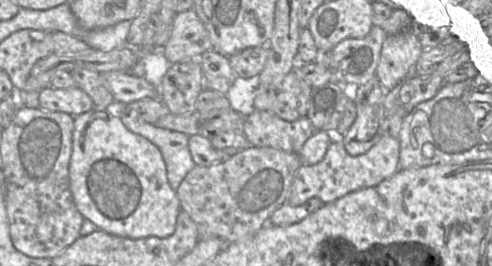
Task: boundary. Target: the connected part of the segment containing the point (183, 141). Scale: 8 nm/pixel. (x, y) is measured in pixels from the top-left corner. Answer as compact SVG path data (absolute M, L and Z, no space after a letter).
M115 102L107 109L118 116L130 131L143 136L159 148L166 165L168 181L176 191L189 171L196 166L189 150L190 136L141 120L129 104Z

